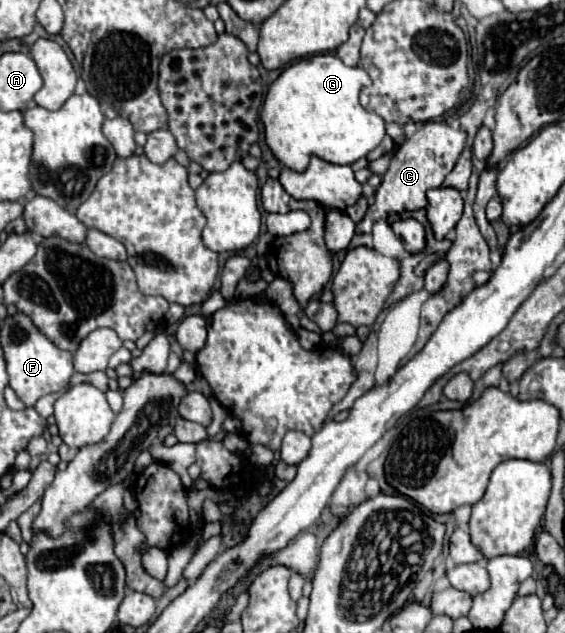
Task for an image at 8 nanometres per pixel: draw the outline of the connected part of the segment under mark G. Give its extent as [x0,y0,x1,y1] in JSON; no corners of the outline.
[261,53,385,171]

